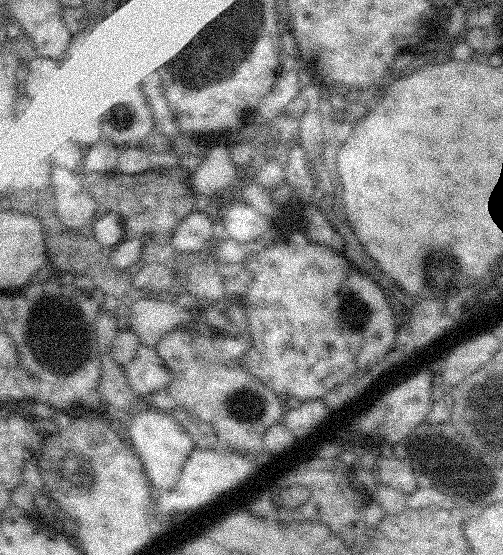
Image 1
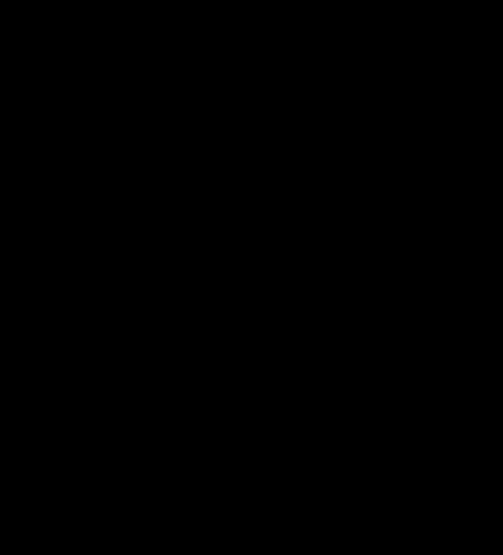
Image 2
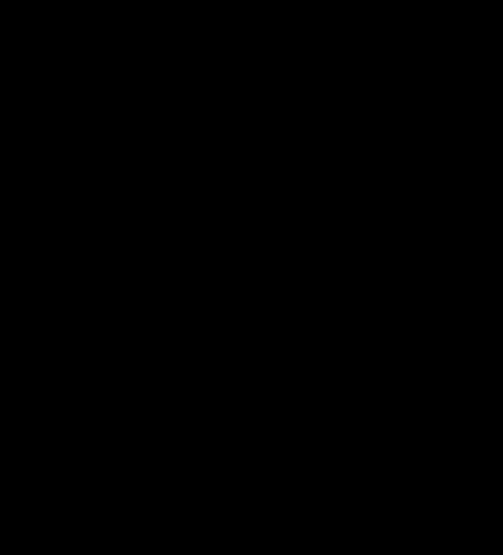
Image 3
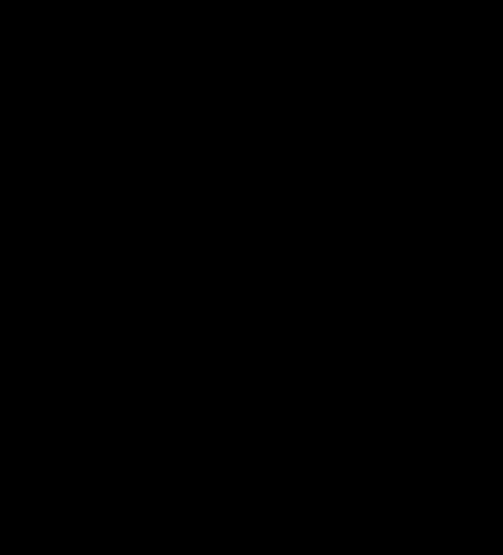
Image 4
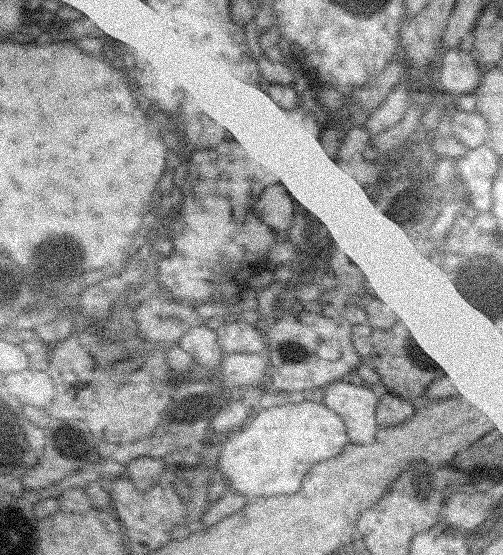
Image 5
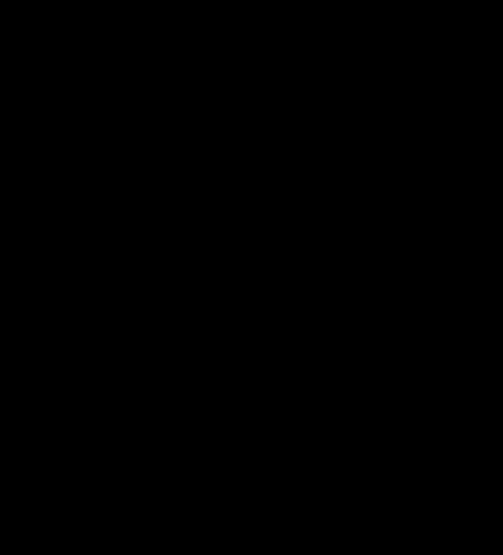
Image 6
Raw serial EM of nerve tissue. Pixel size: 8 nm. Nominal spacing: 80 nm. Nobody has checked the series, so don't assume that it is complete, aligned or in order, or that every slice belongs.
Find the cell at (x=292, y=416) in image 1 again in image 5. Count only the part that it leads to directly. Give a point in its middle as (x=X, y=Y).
(x=234, y=336)

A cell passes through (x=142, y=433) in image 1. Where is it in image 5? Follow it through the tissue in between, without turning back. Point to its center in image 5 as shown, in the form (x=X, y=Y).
(x=357, y=407)

